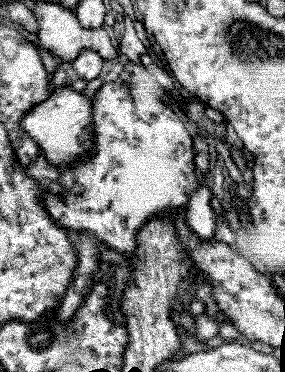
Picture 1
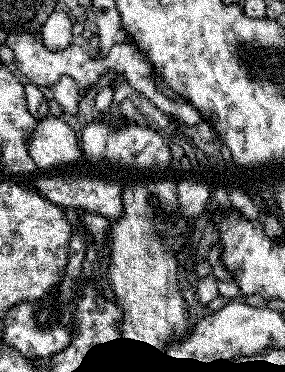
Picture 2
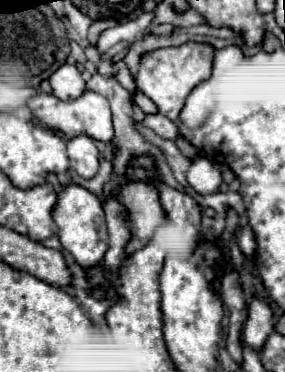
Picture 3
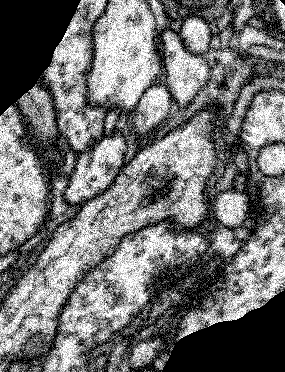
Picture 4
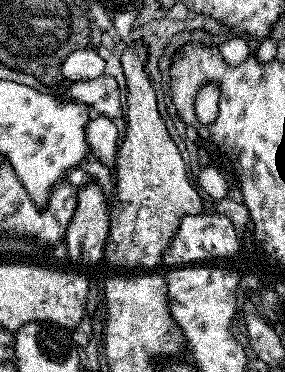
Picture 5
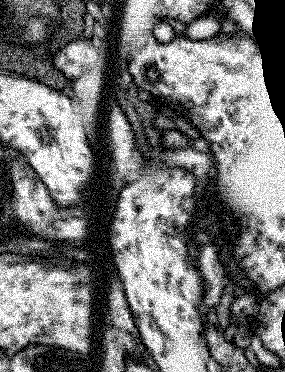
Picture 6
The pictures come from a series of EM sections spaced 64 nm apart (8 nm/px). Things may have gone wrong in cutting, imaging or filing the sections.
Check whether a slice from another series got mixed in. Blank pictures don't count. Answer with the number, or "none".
none

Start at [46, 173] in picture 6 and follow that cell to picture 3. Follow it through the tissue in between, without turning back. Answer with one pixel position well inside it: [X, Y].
[26, 155]

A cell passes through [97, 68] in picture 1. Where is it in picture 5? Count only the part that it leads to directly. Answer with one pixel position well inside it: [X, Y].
[103, 136]

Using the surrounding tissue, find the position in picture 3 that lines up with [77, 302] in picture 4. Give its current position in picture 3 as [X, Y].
[174, 351]

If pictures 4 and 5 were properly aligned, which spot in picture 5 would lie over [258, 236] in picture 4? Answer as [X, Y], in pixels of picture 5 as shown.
[246, 185]

